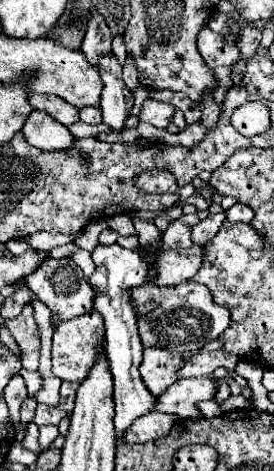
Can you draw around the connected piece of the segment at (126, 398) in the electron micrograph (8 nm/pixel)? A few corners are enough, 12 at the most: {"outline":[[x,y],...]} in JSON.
{"outline":[[98,245],[94,309],[106,321],[116,445],[154,409],[128,289],[146,279],[136,249]]}

